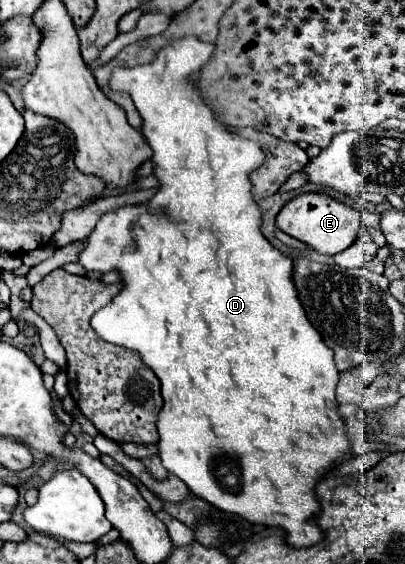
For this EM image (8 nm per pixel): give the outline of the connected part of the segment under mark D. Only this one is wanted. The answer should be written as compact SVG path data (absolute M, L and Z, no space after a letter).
M182 36L182 38L170 40L166 46L158 48L154 60L148 64L140 64L140 66L132 66L132 68L130 66L114 68L108 86L114 92L126 92L134 100L134 104L142 116L140 132L152 148L150 160L154 164L154 176L158 178L160 186L158 186L158 192L148 202L144 202L140 208L122 206L122 208L104 212L100 216L96 228L92 230L92 234L84 240L84 248L78 256L78 262L84 266L86 272L98 272L98 274L118 272L120 274L122 290L102 310L98 310L92 316L90 326L102 340L138 352L140 360L158 376L158 380L162 384L162 398L164 398L164 406L160 410L160 420L158 420L158 432L160 432L158 446L160 446L160 458L162 458L164 468L170 474L178 476L190 488L190 492L194 496L210 502L212 506L216 506L224 512L238 514L252 524L280 526L288 532L286 540L290 546L306 548L306 546L318 544L322 540L320 538L322 532L316 526L316 520L312 520L320 510L320 504L314 498L314 486L316 486L318 478L334 466L334 460L342 458L350 448L350 442L344 436L344 426L342 426L342 418L338 414L338 402L334 396L340 372L334 364L334 352L322 342L322 336L316 332L316 328L312 328L310 320L304 316L304 308L300 304L296 284L292 280L294 260L286 258L280 250L276 250L260 232L262 214L260 214L260 206L256 204L256 200L252 196L252 182L250 182L250 174L264 164L264 152L262 152L260 144L254 140L246 140L238 134L232 134L224 124L220 124L220 120L216 120L216 114L212 112L212 108L208 108L208 104L204 104L204 96L200 96L200 92L196 92L196 80L192 74L200 74L200 68L204 68L204 64L212 58L214 48L216 48L214 44L202 42L196 36Z

